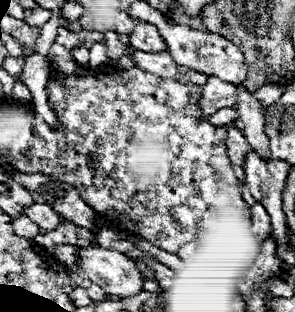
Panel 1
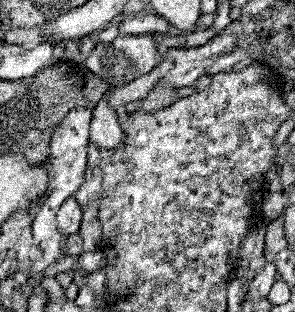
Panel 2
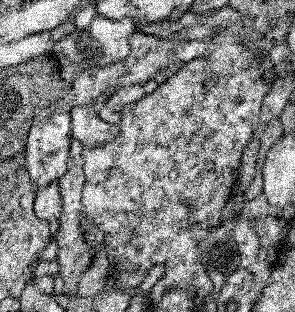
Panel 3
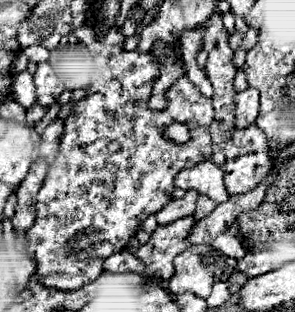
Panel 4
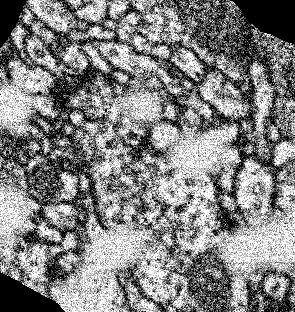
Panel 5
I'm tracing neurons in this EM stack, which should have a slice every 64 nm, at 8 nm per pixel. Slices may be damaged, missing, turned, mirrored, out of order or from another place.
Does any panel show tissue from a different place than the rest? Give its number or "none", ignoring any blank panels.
none

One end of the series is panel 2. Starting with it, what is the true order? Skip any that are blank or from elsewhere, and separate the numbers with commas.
2, 1, 3, 4, 5

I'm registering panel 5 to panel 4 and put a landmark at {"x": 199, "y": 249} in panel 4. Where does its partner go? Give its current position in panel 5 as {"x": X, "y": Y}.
{"x": 275, "y": 179}

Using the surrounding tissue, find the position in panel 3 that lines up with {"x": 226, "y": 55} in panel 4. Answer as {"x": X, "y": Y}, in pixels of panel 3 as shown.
{"x": 64, "y": 253}

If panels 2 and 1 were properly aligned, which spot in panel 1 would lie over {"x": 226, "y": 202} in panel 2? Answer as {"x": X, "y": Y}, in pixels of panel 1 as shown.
{"x": 124, "y": 195}

